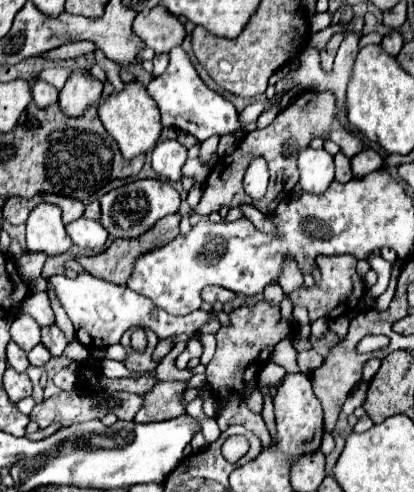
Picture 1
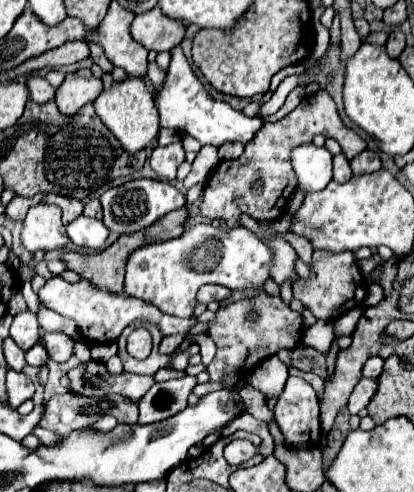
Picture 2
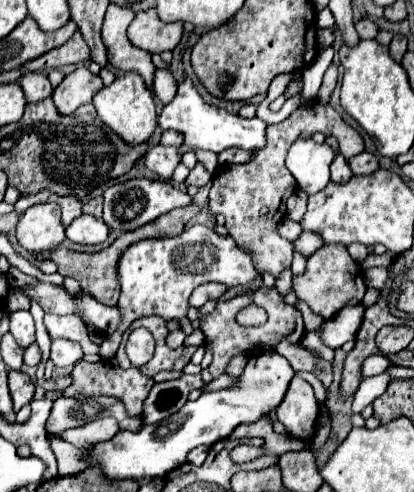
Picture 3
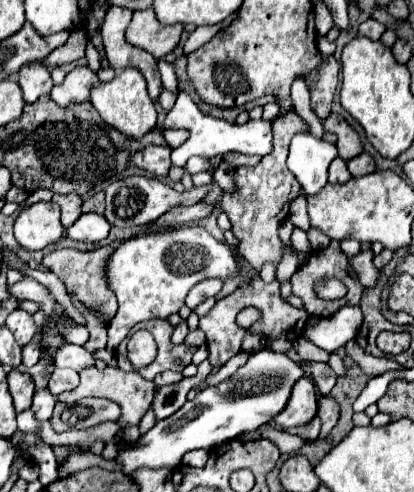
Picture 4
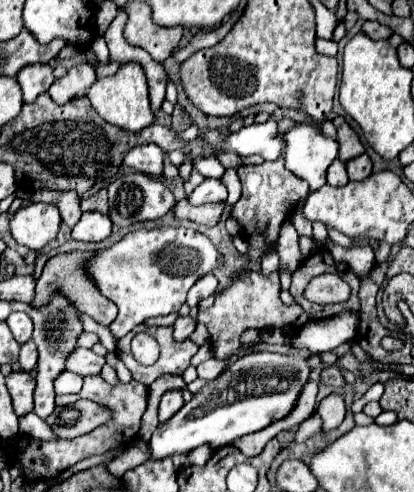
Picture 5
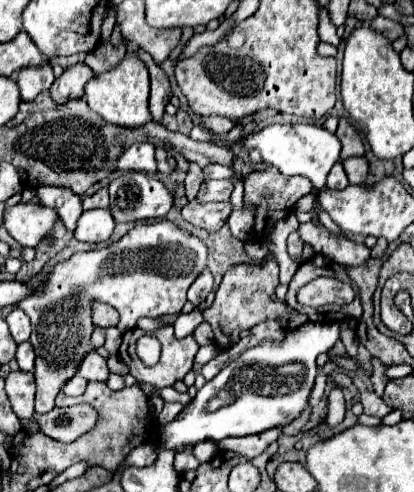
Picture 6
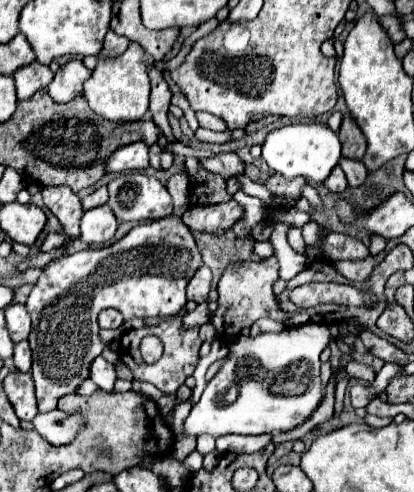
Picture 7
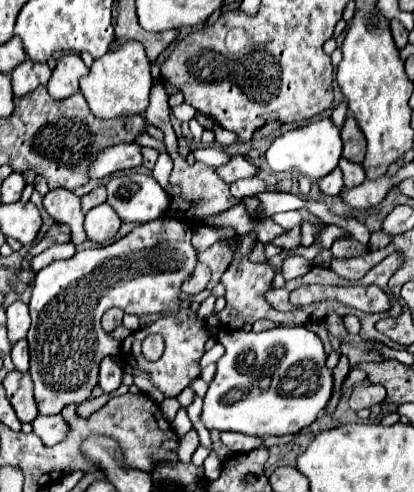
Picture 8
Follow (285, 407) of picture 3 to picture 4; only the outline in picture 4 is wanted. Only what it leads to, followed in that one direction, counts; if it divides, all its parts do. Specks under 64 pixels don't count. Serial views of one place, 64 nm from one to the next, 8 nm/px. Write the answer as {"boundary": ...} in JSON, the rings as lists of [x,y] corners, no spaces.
{"boundary":[[[302,378],[296,382],[296,388],[292,390],[288,408],[284,408],[284,412],[280,412],[280,416],[274,418],[276,426],[302,426],[308,424],[318,410],[318,402],[316,402],[316,392],[314,392],[314,382],[308,378]]]}

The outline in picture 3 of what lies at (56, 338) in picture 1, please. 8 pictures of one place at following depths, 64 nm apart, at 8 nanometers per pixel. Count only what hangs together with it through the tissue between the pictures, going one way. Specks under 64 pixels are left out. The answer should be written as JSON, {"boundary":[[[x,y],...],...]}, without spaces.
{"boundary":[[[52,340],[52,354],[50,354],[50,360],[60,366],[60,368],[66,368],[66,366],[74,366],[76,362],[80,362],[84,356],[80,344],[76,342],[70,342],[70,340]]]}

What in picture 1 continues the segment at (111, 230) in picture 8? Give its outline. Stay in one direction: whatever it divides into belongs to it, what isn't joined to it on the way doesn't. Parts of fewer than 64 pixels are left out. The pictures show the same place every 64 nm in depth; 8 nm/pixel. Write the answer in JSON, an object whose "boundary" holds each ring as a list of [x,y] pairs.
{"boundary":[[[84,216],[74,220],[72,224],[68,224],[66,232],[76,246],[92,248],[92,250],[100,250],[108,238],[108,232],[104,230],[104,226],[98,220],[88,220]]]}

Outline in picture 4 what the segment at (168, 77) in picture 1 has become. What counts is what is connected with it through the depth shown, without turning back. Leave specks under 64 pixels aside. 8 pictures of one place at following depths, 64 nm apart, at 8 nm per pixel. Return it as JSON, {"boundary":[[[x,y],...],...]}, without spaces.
{"boundary":[[[186,92],[178,94],[174,108],[168,112],[166,128],[186,128],[190,132],[190,138],[171,152],[172,164],[178,167],[184,167],[190,156],[214,158],[214,156],[224,156],[228,152],[240,152],[240,154],[248,154],[248,156],[252,156],[252,154],[268,156],[270,144],[272,144],[272,122],[248,120],[246,124],[238,126],[238,124],[230,124],[226,120],[216,120],[212,116],[202,114]]]}

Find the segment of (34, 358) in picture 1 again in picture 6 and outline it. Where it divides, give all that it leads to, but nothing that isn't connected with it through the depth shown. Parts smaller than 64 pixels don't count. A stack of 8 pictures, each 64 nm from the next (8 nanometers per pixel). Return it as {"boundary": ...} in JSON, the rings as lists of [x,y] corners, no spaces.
{"boundary":[[[20,342],[16,350],[16,362],[22,372],[32,372],[34,370],[34,350],[30,342]]]}

